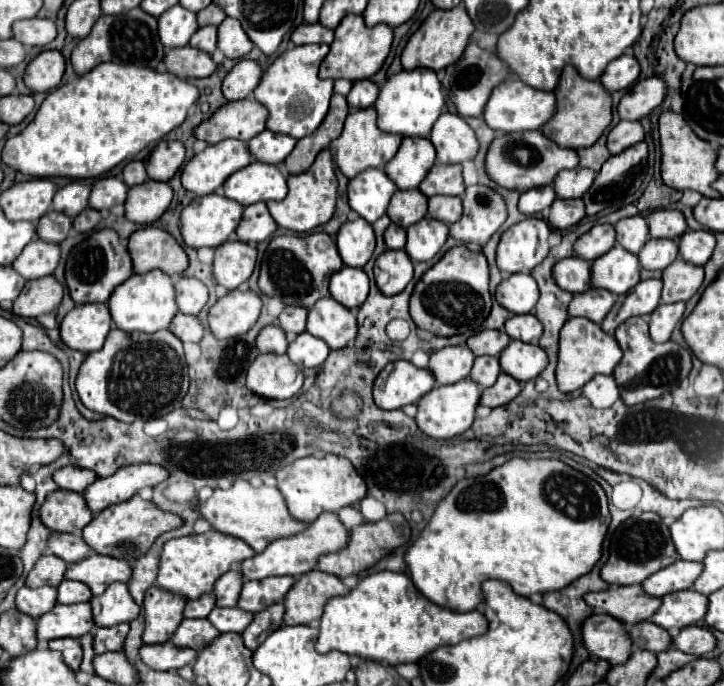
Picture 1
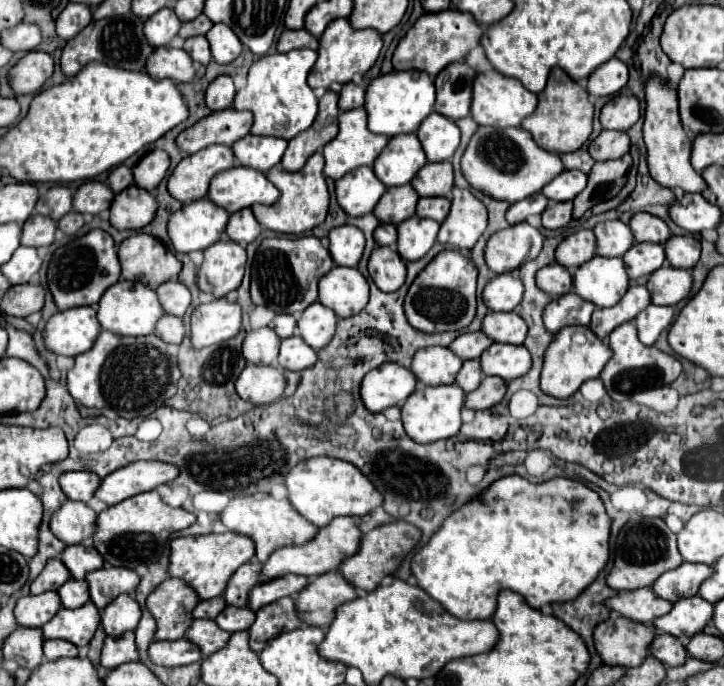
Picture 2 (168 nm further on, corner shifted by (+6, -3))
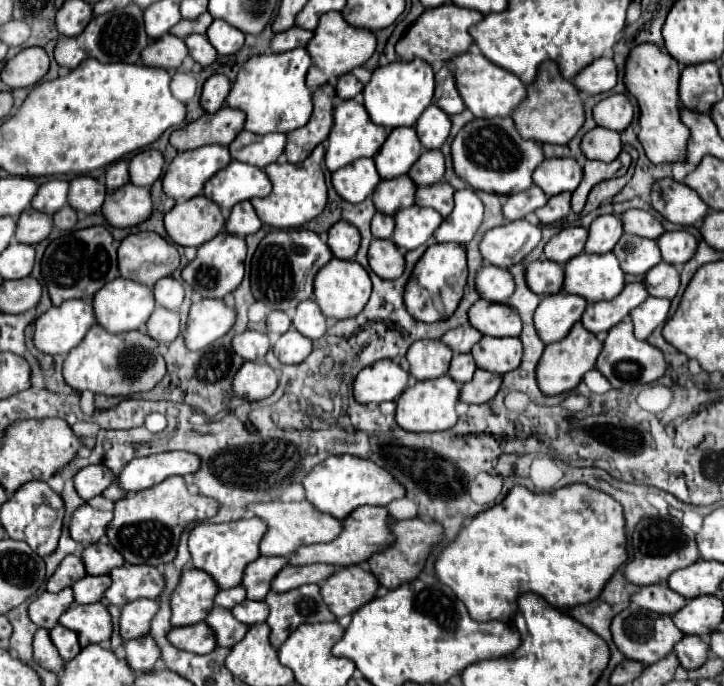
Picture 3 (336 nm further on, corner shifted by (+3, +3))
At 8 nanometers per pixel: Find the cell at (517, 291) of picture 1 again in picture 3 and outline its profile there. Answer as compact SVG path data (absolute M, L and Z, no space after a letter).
M483 265L475 277L477 293L491 303L505 303L515 291L513 275L495 265Z

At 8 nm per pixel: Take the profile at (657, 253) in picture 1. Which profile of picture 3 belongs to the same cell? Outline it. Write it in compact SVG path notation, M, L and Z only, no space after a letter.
M625 233L619 239L613 253L617 255L617 259L621 263L621 269L629 275L645 275L651 267L655 267L657 263L663 261L657 241L629 235L629 233Z

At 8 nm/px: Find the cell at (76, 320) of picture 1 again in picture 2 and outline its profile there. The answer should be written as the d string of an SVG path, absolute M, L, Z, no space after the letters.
M74 307L52 315L44 329L44 345L50 353L76 357L92 347L100 333L94 307Z

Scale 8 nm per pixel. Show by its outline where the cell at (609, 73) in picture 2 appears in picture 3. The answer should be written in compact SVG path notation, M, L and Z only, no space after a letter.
M601 57L585 67L585 71L581 71L581 75L577 75L573 83L587 95L611 91L617 85L617 65L611 57Z

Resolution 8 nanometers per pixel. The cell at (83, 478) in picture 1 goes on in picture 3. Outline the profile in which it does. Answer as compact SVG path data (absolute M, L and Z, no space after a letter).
M89 465L81 469L75 477L75 489L83 501L89 501L91 497L101 495L111 483L113 483L113 473L103 467L103 465Z

